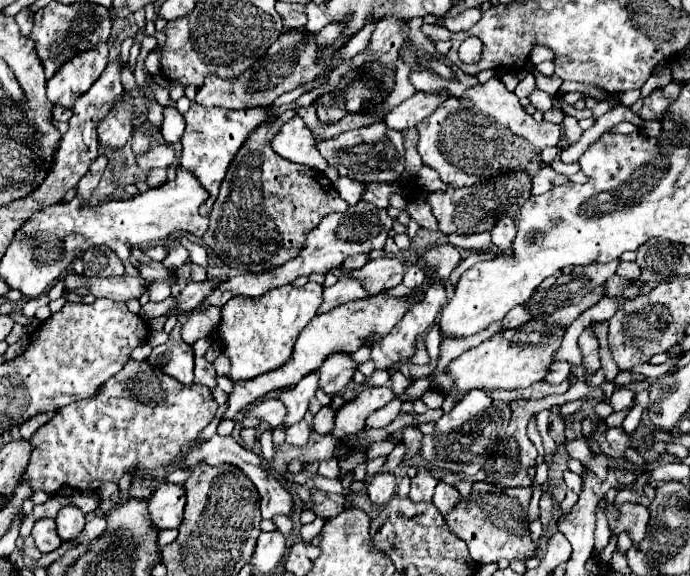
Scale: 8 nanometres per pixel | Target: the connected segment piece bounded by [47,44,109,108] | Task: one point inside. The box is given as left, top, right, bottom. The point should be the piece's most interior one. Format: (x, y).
(75, 78)

